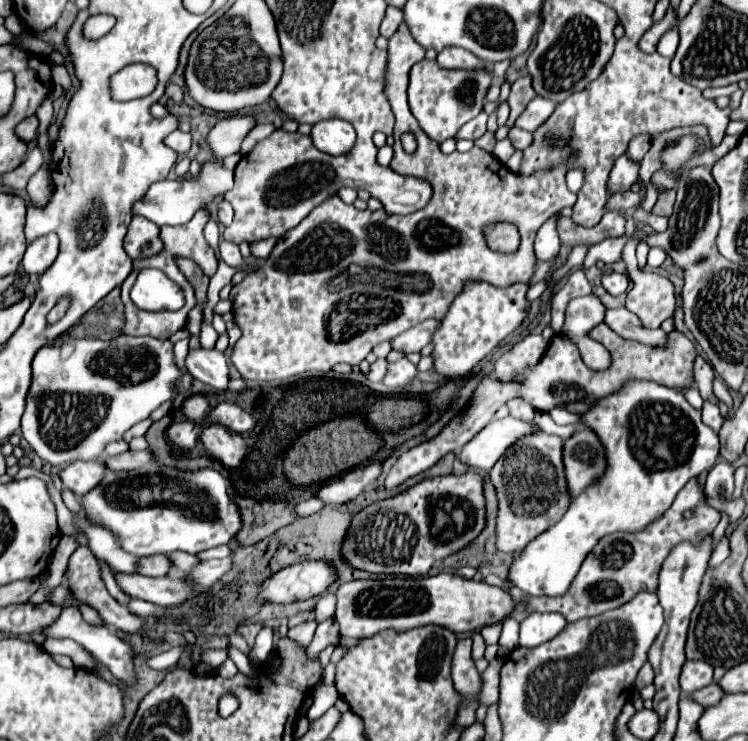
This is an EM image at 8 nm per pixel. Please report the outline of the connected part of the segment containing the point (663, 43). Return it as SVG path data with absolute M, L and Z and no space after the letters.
M678 32L666 34L666 36L660 40L660 44L658 44L658 52L660 52L662 56L666 56L666 58L672 58L674 52L676 52L676 48L678 48Z

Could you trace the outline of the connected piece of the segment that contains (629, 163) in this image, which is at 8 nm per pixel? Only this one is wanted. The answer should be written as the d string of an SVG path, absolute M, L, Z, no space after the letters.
M622 154L616 160L614 172L610 174L610 182L608 184L614 184L612 192L622 190L622 184L634 184L638 180L638 170L640 170L640 162L630 160L628 154Z

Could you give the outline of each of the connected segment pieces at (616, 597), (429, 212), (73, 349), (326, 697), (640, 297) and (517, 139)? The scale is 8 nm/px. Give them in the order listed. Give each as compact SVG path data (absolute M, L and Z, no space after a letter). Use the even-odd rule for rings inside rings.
M690 480L674 498L674 504L664 512L664 516L656 522L652 522L646 530L636 532L636 534L626 534L626 532L614 532L604 536L590 556L582 562L582 568L578 570L578 576L574 576L570 584L570 592L566 596L558 598L548 598L548 596L538 596L538 598L528 598L526 600L526 610L530 612L560 612L568 622L576 622L580 618L588 616L598 616L606 610L618 608L620 604L626 604L636 596L640 590L656 590L658 588L658 572L668 556L668 552L684 540L698 542L702 536L710 534L720 520L718 510L710 508L702 500L702 492L696 480ZM684 510L694 510L692 518L684 518Z
M406 24L394 32L388 44L386 96L396 114L394 158L390 168L402 176L428 180L432 186L430 202L426 208L414 214L386 216L380 224L374 224L374 212L356 210L354 206L344 204L338 196L330 196L330 200L322 202L322 206L316 206L314 212L310 212L306 220L298 224L298 228L286 232L286 236L278 240L264 264L256 272L248 274L230 292L230 300L234 302L234 322L242 330L242 338L238 344L234 344L230 360L244 380L274 382L276 386L288 384L284 380L292 380L294 376L306 374L308 370L332 370L338 362L360 364L378 342L392 340L394 336L406 332L426 318L442 320L452 300L470 280L482 280L494 286L528 282L536 266L534 236L538 228L562 208L572 206L574 196L566 186L566 172L562 168L536 172L534 176L518 176L500 164L492 154L476 146L466 154L452 152L444 156L440 152L438 144L430 140L414 120L406 98L408 72L418 60L424 58L424 52L426 50L410 36ZM404 132L414 132L418 140L418 148L412 154L402 150L400 136ZM490 222L516 224L522 234L520 250L512 256L500 256L492 252L480 234L480 226ZM416 276L420 276L418 280L424 276L424 294L412 294Z
M118 336L114 340L68 340L60 346L44 346L32 360L32 384L22 416L22 436L30 448L52 466L66 466L76 460L96 460L106 444L116 442L136 422L146 420L158 406L176 396L176 382L182 370L174 362L172 342L150 336Z
M320 678L318 684L312 688L312 706L308 710L308 720L320 718L336 700L338 700L336 688L330 684L324 684L324 680Z
M636 238L628 240L621 257L634 282L626 298L626 308L640 318L644 328L660 328L660 324L674 312L674 284L660 274L638 269L637 246Z
M516 126L508 132L508 138L510 138L510 142L514 144L516 150L524 150L524 148L530 146L530 142L532 142L532 134L526 132L526 130L520 130L520 128L516 128Z

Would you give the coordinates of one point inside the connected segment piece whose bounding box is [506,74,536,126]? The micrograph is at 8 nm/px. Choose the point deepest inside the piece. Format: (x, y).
(522, 92)

